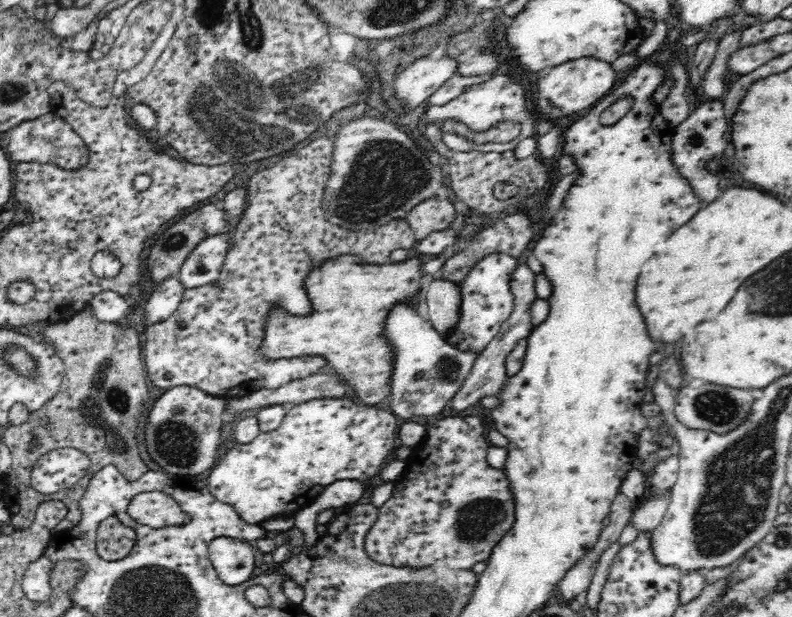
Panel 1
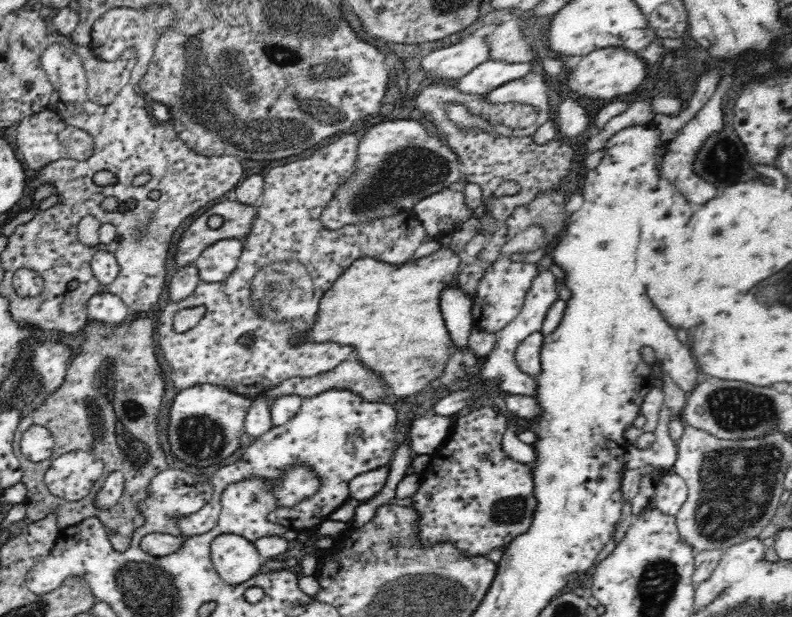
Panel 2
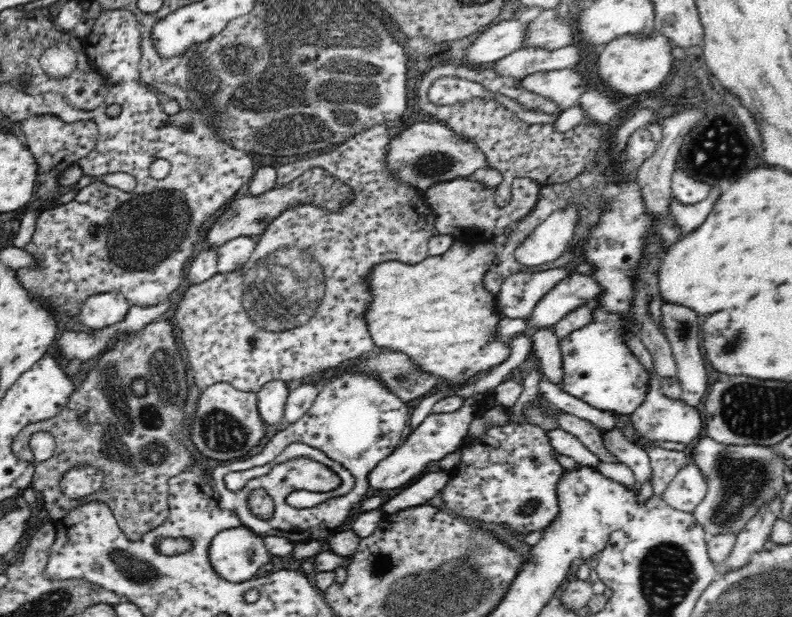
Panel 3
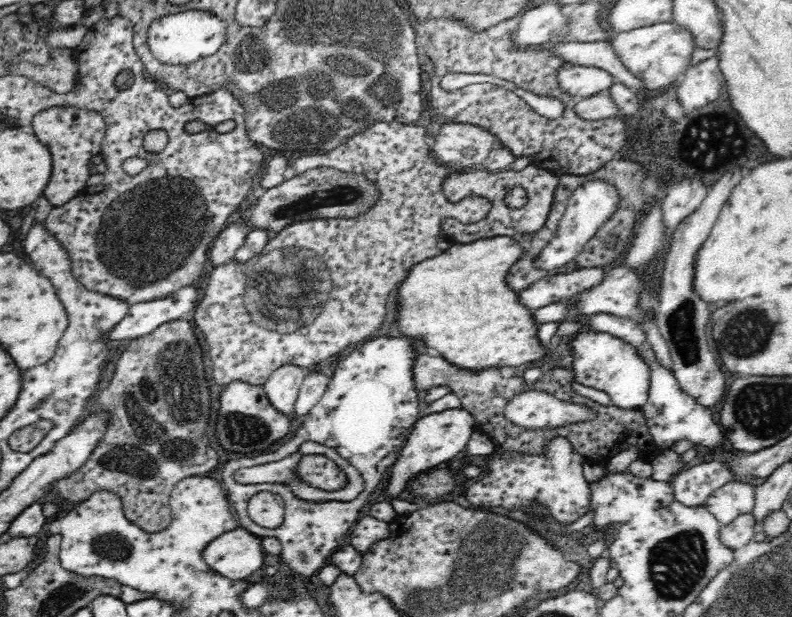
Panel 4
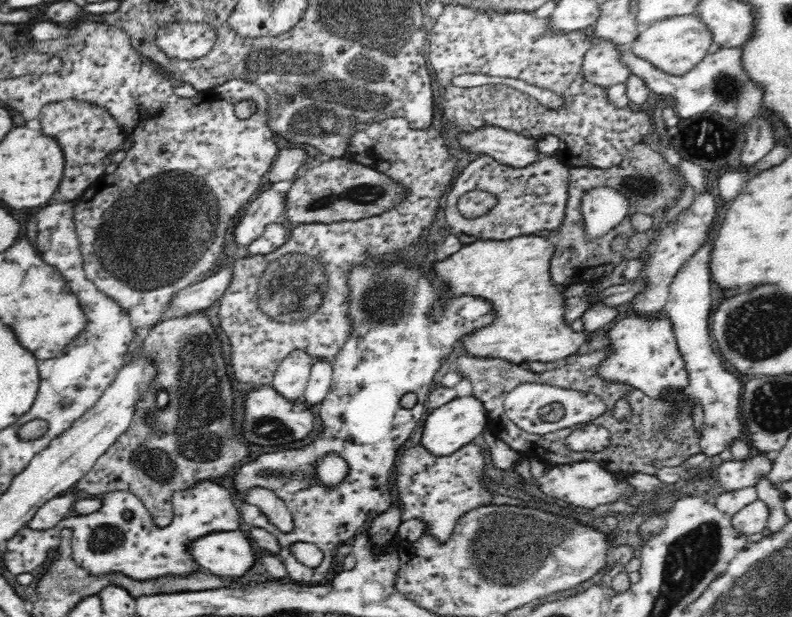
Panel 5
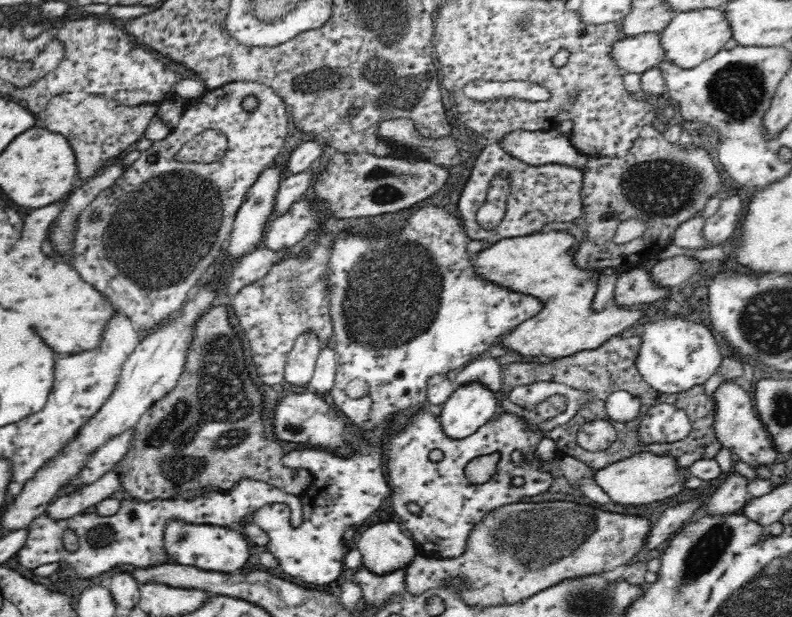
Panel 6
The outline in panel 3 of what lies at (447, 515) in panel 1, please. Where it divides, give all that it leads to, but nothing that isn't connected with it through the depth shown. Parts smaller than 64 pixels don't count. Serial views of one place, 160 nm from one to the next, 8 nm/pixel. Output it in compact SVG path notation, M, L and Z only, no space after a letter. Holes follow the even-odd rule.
M510 424L506 427L493 427L483 438L468 438L462 446L462 464L454 468L454 479L441 493L446 509L468 517L468 522L495 523L508 526L512 532L524 535L545 529L560 516L559 485L564 476L564 466L558 460L558 450L552 446L548 432L537 425Z

